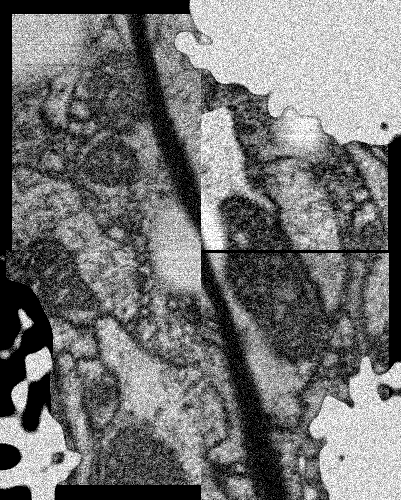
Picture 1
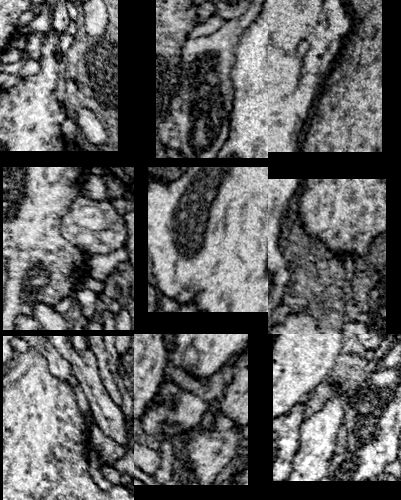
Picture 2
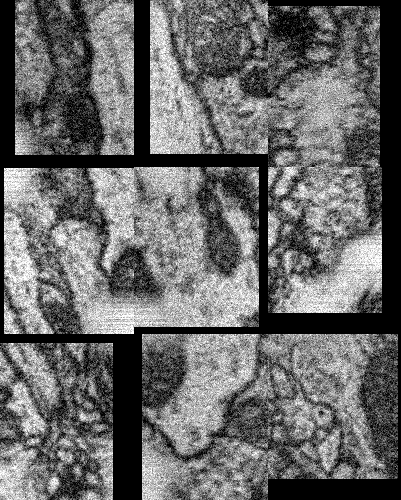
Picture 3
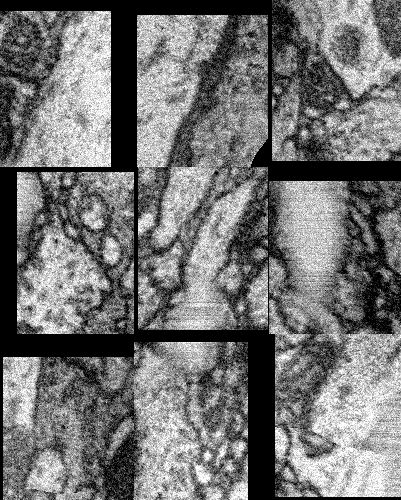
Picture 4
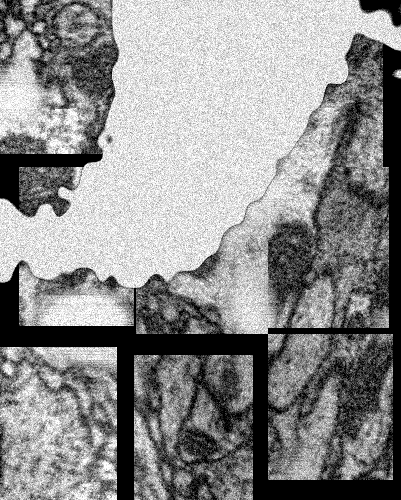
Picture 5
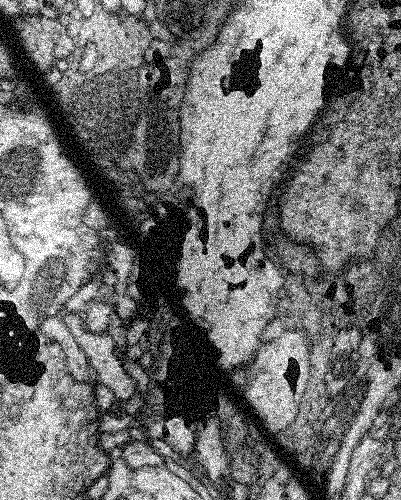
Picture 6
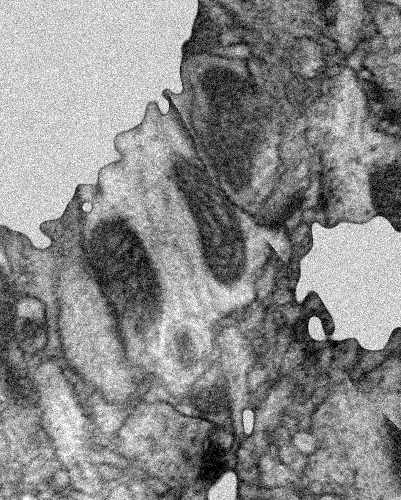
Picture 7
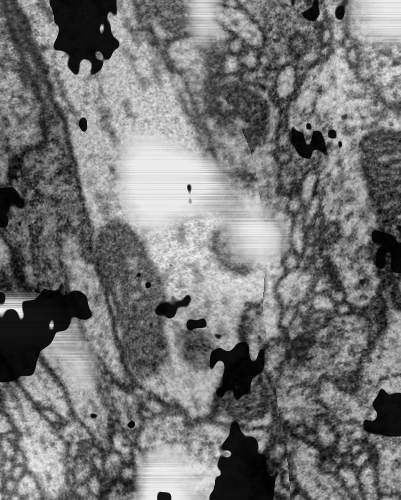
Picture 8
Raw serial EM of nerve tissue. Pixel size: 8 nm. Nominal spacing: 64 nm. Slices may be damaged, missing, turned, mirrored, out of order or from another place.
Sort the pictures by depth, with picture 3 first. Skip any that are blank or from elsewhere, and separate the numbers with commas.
3, 1, 8, 4, 7, 5, 2, 6

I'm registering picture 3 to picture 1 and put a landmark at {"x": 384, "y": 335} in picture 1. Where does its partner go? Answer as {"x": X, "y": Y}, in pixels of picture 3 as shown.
{"x": 56, "y": 422}

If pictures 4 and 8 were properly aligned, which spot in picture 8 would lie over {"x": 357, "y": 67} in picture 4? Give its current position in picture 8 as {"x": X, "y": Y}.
{"x": 189, "y": 372}

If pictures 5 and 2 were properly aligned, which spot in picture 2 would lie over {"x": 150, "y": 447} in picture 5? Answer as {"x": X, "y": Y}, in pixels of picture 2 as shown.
{"x": 126, "y": 441}

